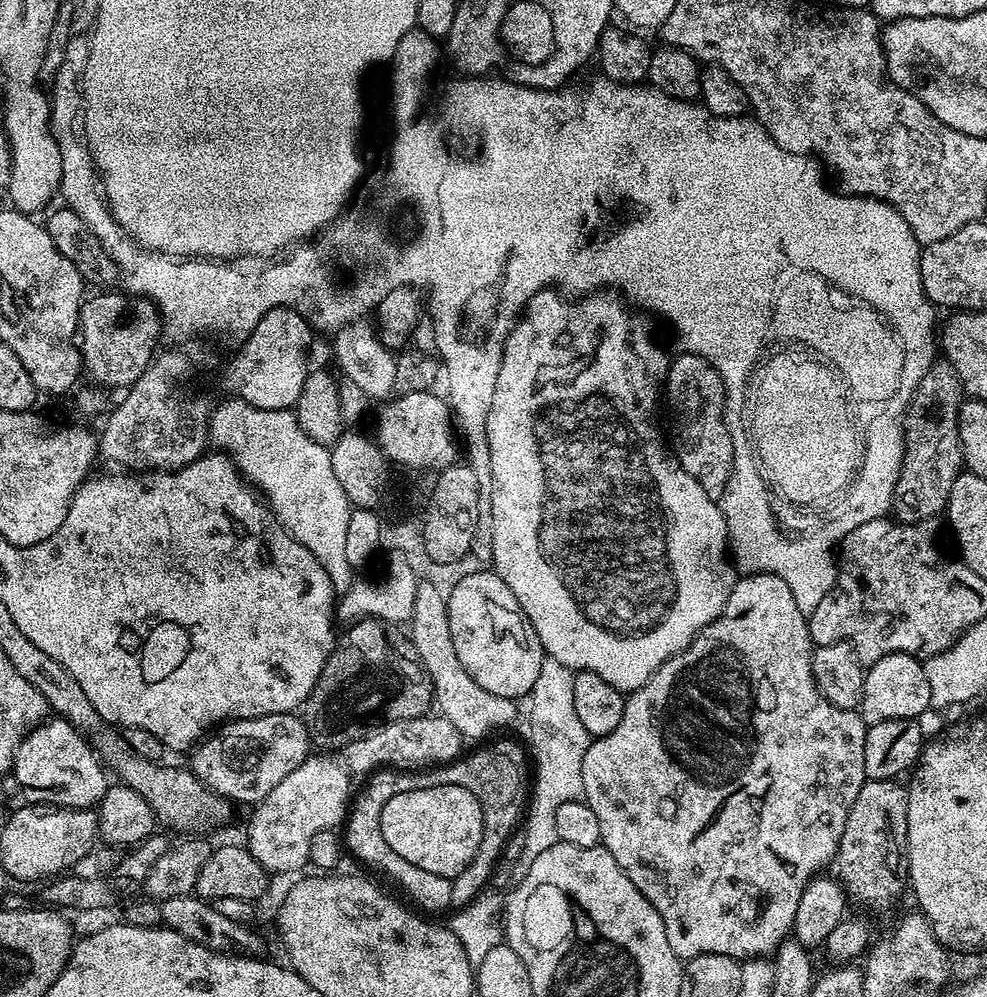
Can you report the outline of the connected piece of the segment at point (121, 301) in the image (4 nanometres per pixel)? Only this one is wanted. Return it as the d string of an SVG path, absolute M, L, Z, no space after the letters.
M100 294L91 296L81 303L80 307L80 345L81 352L81 367L85 377L93 385L102 388L108 386L116 386L121 390L127 389L136 383L136 380L145 372L149 364L155 357L156 342L158 336L162 334L162 321L160 313L157 311L155 304L152 301L140 298L133 304L134 311L128 311L129 301L125 295L118 294Z

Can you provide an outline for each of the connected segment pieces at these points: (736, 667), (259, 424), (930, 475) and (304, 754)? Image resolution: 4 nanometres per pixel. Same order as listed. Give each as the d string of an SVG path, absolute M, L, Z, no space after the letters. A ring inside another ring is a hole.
M753 573L745 575L737 581L735 587L732 588L730 598L724 607L724 615L719 616L714 622L707 624L698 635L692 639L691 644L673 656L671 660L667 660L662 669L662 677L664 676L664 688L656 688L657 681L651 679L645 682L635 692L631 693L625 699L624 713L622 714L622 722L618 722L618 726L609 736L597 736L591 741L586 750L586 758L582 758L582 786L584 787L583 801L590 806L590 810L594 810L594 814L598 817L598 828L600 830L600 844L608 849L610 854L614 854L614 862L618 862L618 866L622 866L622 870L626 874L626 878L630 878L630 882L634 882L634 886L638 886L638 890L650 902L650 906L654 906L654 910L658 910L658 914L662 918L662 926L666 926L666 942L670 942L670 950L674 950L676 957L681 962L687 962L701 956L702 954L726 954L733 956L735 960L741 962L749 958L764 958L769 954L775 953L776 949L786 939L792 931L792 923L798 914L798 902L802 902L802 890L806 890L806 886L812 879L825 871L824 868L833 863L839 850L840 839L842 838L843 828L846 826L847 815L850 814L850 808L854 805L854 800L858 798L858 792L862 790L866 777L863 768L863 759L865 757L866 736L869 725L865 724L859 718L848 720L854 716L853 709L834 706L820 692L820 688L816 685L816 679L812 673L812 653L814 645L812 635L808 632L807 619L802 614L802 610L798 608L798 604L794 600L793 591L790 590L782 577L778 575L770 575L768 573Z
M228 398L225 404L216 404L208 422L208 439L213 449L227 454L234 461L245 481L266 501L272 513L285 530L318 558L322 570L330 578L332 587L343 594L354 581L354 569L346 562L346 526L352 508L338 484L327 447L314 442L299 429L296 413L292 410L262 410L242 399Z
M937 359L922 378L922 382L918 382L904 417L904 457L900 463L896 493L892 495L891 511L897 521L920 526L925 523L923 520L928 520L939 512L941 515L947 509L950 486L954 486L957 476L961 475L964 463L962 446L958 438L958 414L965 399L966 393L960 385L958 374L947 359Z
M283 712L255 716L253 720L229 720L219 730L205 735L191 749L190 755L190 771L211 792L237 805L255 806L278 786L278 782L282 782L282 778L286 778L286 774L298 770L300 763L308 759L310 743L303 719Z

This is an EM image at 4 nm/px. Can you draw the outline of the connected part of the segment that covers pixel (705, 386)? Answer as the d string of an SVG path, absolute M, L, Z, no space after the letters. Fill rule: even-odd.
M689 352L677 355L669 363L662 385L663 399L668 399L668 420L672 423L670 448L676 461L706 490L710 499L719 501L728 489L734 466L734 442L724 420L724 383L710 362Z

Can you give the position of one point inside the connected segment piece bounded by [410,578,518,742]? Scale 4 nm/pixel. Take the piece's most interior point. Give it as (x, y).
(476, 713)

